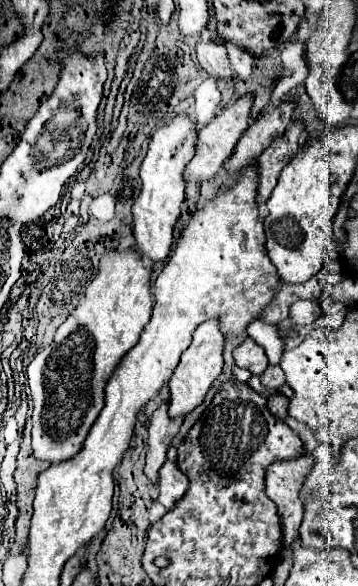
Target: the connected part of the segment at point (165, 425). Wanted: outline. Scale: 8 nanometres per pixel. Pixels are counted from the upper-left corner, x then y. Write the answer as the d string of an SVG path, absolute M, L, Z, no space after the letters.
M163 403L153 413L151 423L147 425L149 437L147 437L147 455L145 455L145 475L151 483L151 487L155 487L157 477L159 477L159 469L167 461L167 449L171 445L171 439L179 431L179 429L173 429L169 421L171 419L167 415L167 403Z

